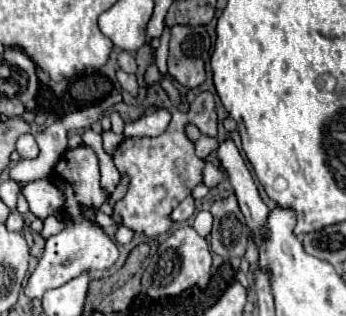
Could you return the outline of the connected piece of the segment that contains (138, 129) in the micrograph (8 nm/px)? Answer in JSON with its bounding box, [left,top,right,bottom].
[123,110,171,138]

